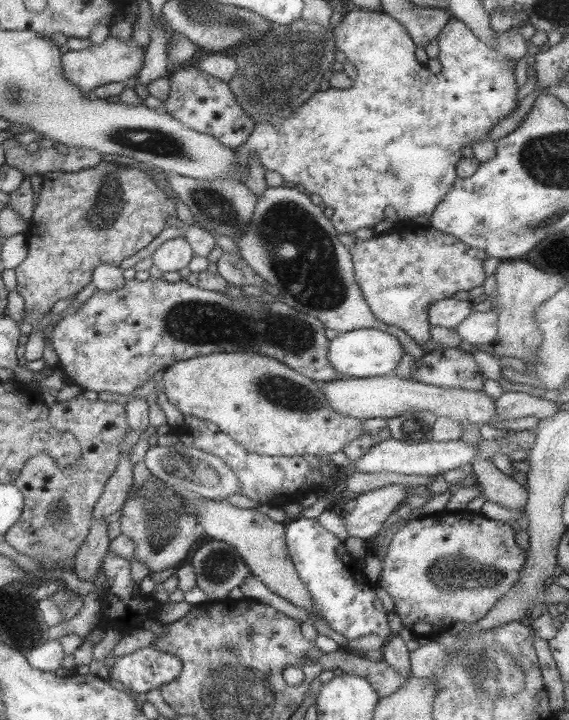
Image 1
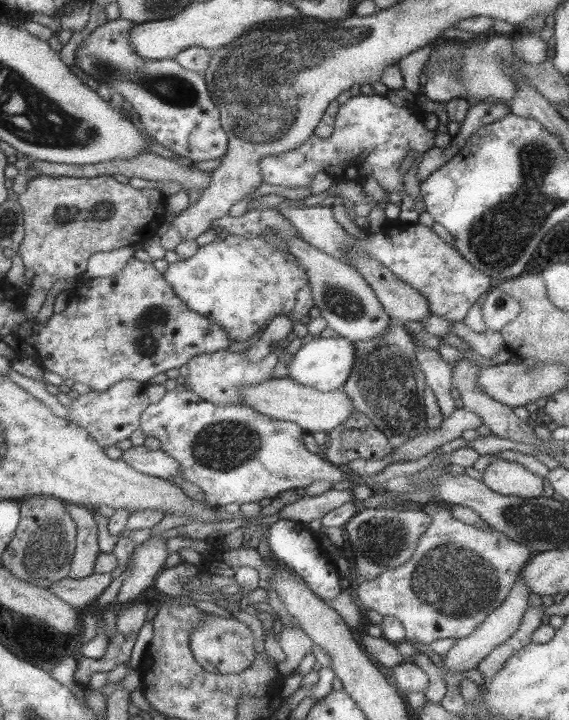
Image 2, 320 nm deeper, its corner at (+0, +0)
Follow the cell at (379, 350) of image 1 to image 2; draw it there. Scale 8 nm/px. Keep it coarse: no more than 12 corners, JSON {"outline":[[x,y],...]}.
{"outline":[[317,338],[290,358],[287,377],[331,392],[353,364],[349,340]]}

